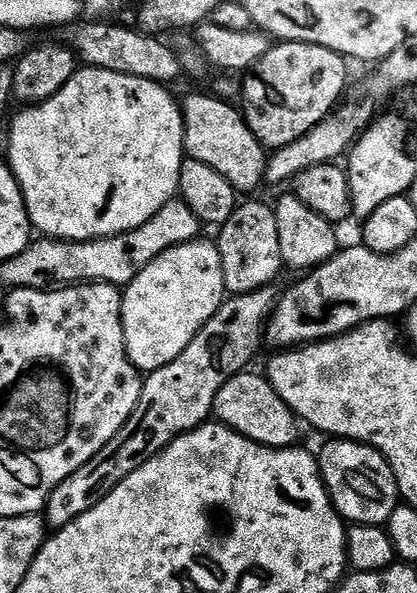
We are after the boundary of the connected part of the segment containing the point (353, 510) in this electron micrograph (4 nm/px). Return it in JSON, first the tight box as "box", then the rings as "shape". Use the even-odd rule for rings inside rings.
{"box":[318,439,401,526],"shape":[[[328,439],[325,442],[324,450],[318,453],[320,474],[324,476],[324,485],[336,512],[348,523],[383,526],[401,500],[396,476],[386,458],[361,441]]]}

